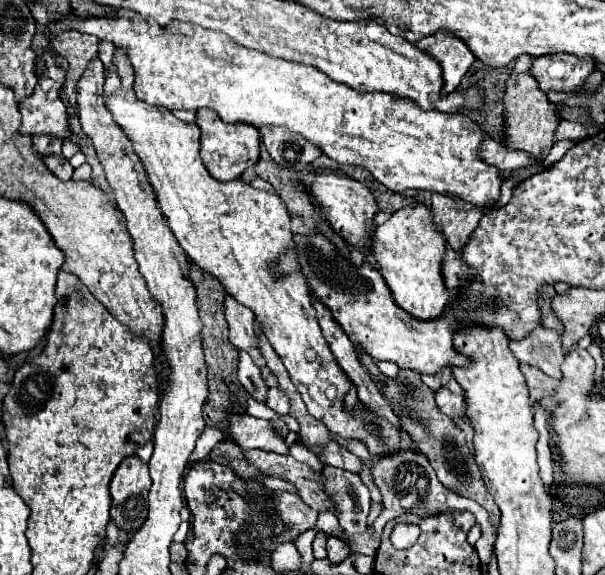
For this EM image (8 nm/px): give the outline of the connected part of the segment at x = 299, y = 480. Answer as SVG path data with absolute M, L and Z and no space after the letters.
M248 449L244 451L244 459L264 475L292 483L298 497L312 509L332 509L330 499L324 495L324 477L316 475L308 465L298 463L294 457L264 449Z

